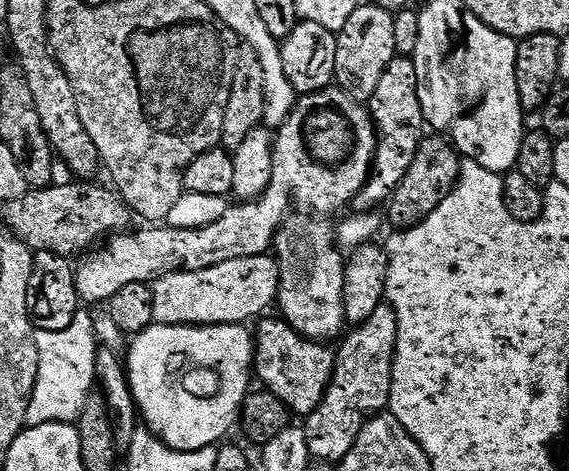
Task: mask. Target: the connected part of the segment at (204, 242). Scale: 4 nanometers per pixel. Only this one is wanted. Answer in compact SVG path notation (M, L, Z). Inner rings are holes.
M327 88L299 97L294 110L286 117L286 123L273 135L272 145L272 180L258 199L231 205L216 224L208 224L199 230L158 224L139 234L115 233L99 254L91 253L91 258L82 267L77 267L79 299L83 303L106 304L120 288L124 288L124 284L153 284L170 273L200 272L224 261L265 255L287 221L293 202L303 206L306 209L303 211L318 216L331 216L353 203L370 178L378 132L363 103L343 90Z

